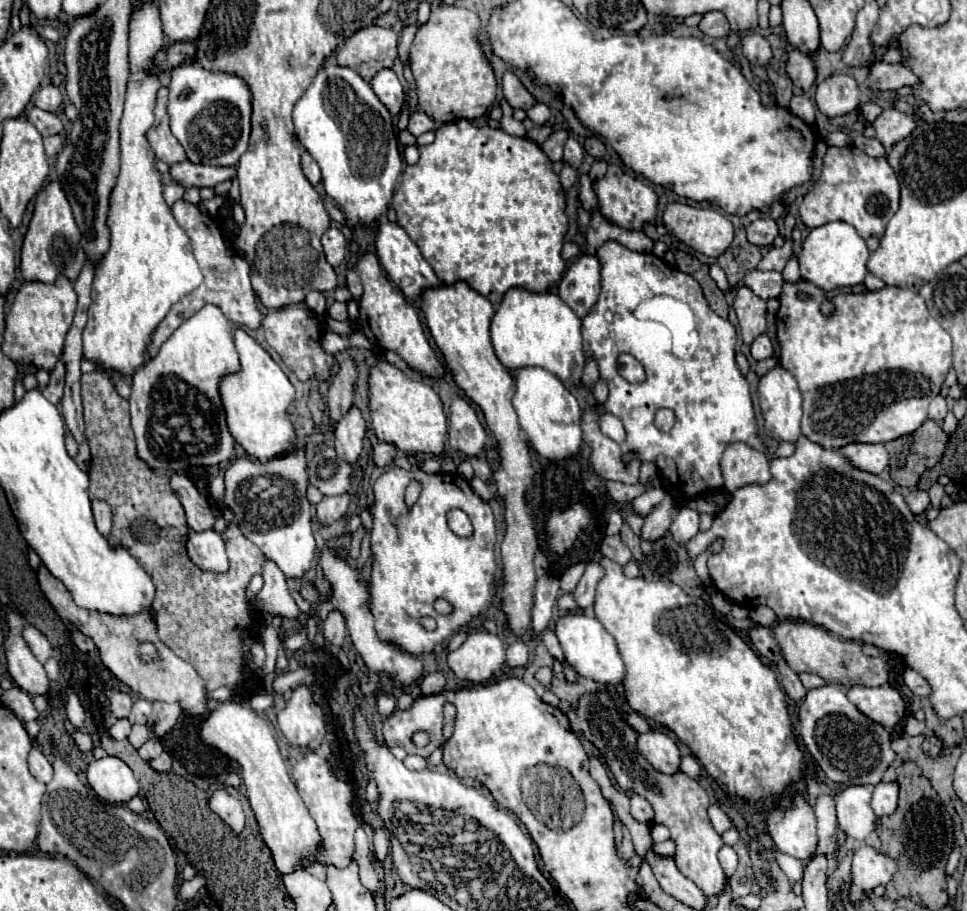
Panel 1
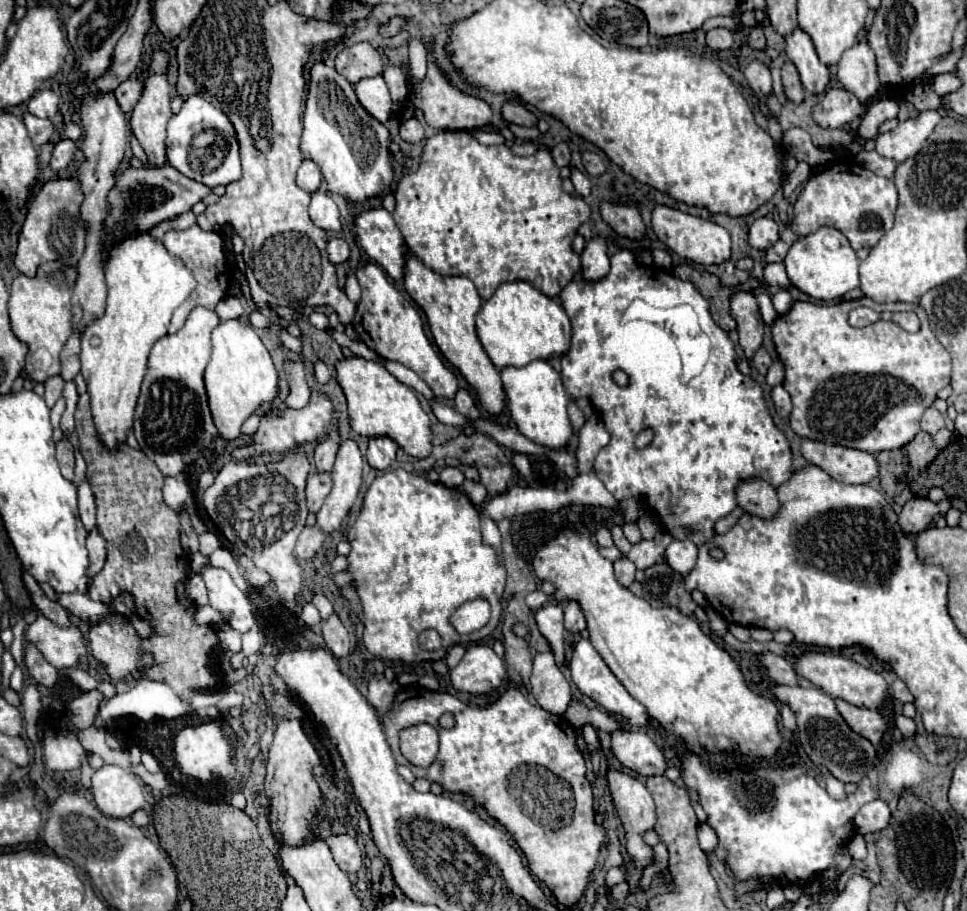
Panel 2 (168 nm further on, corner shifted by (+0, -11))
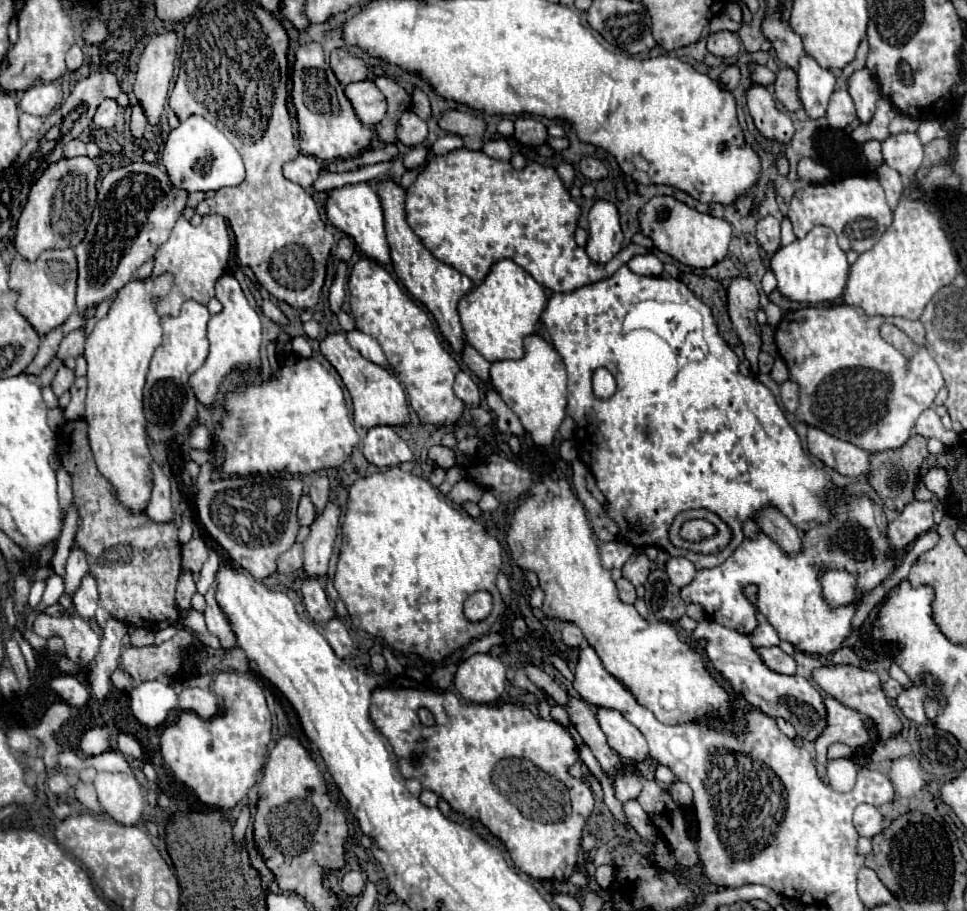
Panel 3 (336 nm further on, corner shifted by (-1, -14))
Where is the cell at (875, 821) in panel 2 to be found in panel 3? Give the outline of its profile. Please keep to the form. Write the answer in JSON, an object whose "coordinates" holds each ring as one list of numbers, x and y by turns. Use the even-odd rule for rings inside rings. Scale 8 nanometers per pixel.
{"coordinates":[[860,805,860,807,856,807,856,813,854,813,854,827,856,827,858,835,870,839,882,831,884,817,880,815,880,811,874,805]]}

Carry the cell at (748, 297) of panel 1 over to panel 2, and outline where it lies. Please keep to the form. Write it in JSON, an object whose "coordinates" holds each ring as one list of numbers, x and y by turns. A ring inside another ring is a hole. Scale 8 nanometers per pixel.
{"coordinates":[[739,290,731,298,731,316,737,322,739,344,747,358,753,358,763,342,763,320,759,316,757,300,751,292]]}

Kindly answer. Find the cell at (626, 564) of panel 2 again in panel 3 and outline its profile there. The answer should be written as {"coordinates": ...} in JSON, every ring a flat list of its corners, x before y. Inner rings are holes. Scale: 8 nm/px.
{"coordinates":[[620,577,620,579,616,581,616,587,618,587,618,595,620,595,620,599,622,599,624,603,634,603,636,591,634,591,634,585,632,585,628,579]]}

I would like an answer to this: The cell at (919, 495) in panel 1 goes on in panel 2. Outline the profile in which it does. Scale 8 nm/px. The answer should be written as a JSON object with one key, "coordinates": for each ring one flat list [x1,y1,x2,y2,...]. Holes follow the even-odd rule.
{"coordinates":[[911,498,901,514,899,514,899,526,905,534,919,534,927,530,933,524,933,518,939,514,947,514,951,508,949,500,943,502,931,502,929,498]]}

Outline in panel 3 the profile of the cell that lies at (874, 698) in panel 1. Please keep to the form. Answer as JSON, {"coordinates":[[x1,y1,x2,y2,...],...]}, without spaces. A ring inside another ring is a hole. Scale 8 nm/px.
{"coordinates":[[834,697,824,699,826,711,828,711,828,727,822,737,816,739,816,761,818,761,818,771,820,779,828,784,828,775,826,774,827,749,830,743,846,743,846,745,860,745,864,747,870,741,868,727,864,723,864,717,836,701]]}

